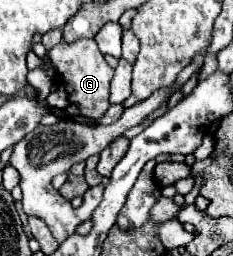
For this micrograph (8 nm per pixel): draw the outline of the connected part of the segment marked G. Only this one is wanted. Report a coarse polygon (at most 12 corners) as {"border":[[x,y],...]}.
{"border":[[94,40],[48,52],[86,118],[110,108],[110,80]]}

